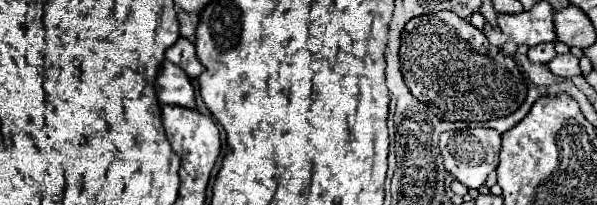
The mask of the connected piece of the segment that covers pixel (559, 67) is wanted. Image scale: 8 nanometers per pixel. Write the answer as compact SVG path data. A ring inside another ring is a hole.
M566 53L566 55L556 55L550 63L548 63L550 71L558 77L574 77L574 75L580 75L580 65L578 65L578 59L572 55L572 53Z

